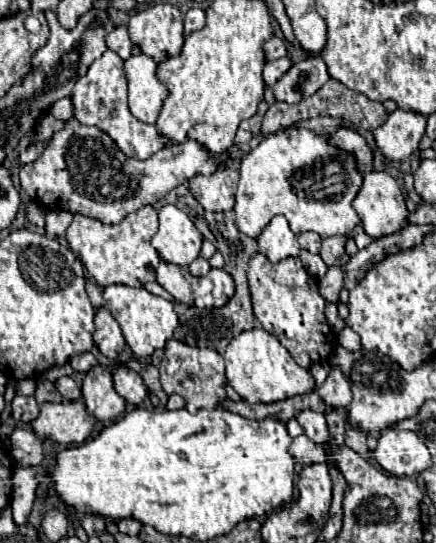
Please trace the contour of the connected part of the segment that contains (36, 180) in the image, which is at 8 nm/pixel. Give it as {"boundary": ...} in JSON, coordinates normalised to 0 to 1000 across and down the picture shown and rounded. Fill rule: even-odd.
{"boundary":[[[172,215],[149,223],[149,234],[122,245],[99,282],[62,304],[48,304],[48,348],[103,385],[154,385],[232,411],[264,414],[328,378],[351,378],[392,348],[447,322],[484,322],[525,282],[479,282],[452,260],[424,260],[397,271],[374,271],[333,297],[300,293],[264,267],[232,238],[186,230]]]}

